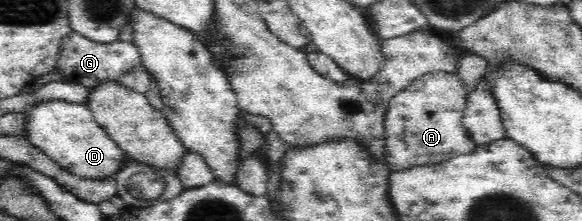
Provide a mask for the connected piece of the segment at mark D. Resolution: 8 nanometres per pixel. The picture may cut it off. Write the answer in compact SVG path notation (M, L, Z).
M53 102L27 113L27 116L31 119L31 135L27 139L61 169L81 181L116 182L119 173L129 164L128 155L95 120L93 110L85 105Z

